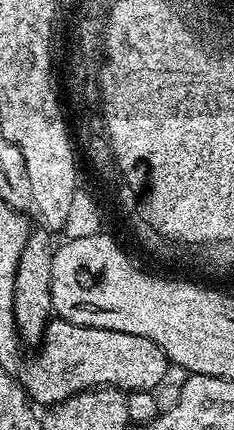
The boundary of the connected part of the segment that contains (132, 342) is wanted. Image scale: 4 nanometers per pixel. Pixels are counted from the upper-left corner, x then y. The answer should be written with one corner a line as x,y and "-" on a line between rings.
51,323
44,333
44,341
41,345
42,353
39,354
38,360
25,359
16,370
16,378
20,385
25,390
29,399
35,404
42,404
41,406
56,405
64,399
71,398
76,393
80,393
84,390
97,389
101,386
115,386
117,389
122,389
126,392
131,391
153,391
155,387
165,378
168,370
170,371
170,360
165,356
164,350
158,348
156,342
150,341
146,337
142,337
139,334
113,334
111,332
68,332
72,334
64,334
63,330
54,323

